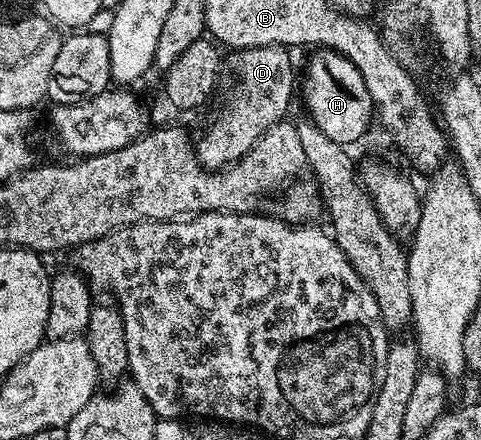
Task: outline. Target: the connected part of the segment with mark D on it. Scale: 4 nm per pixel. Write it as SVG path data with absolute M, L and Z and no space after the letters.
M287 46L250 47L229 53L226 66L232 69L236 83L224 94L224 103L212 127L195 143L196 159L206 170L223 170L246 156L254 144L274 124L289 117L292 93L298 90L298 74L292 71L292 58Z

